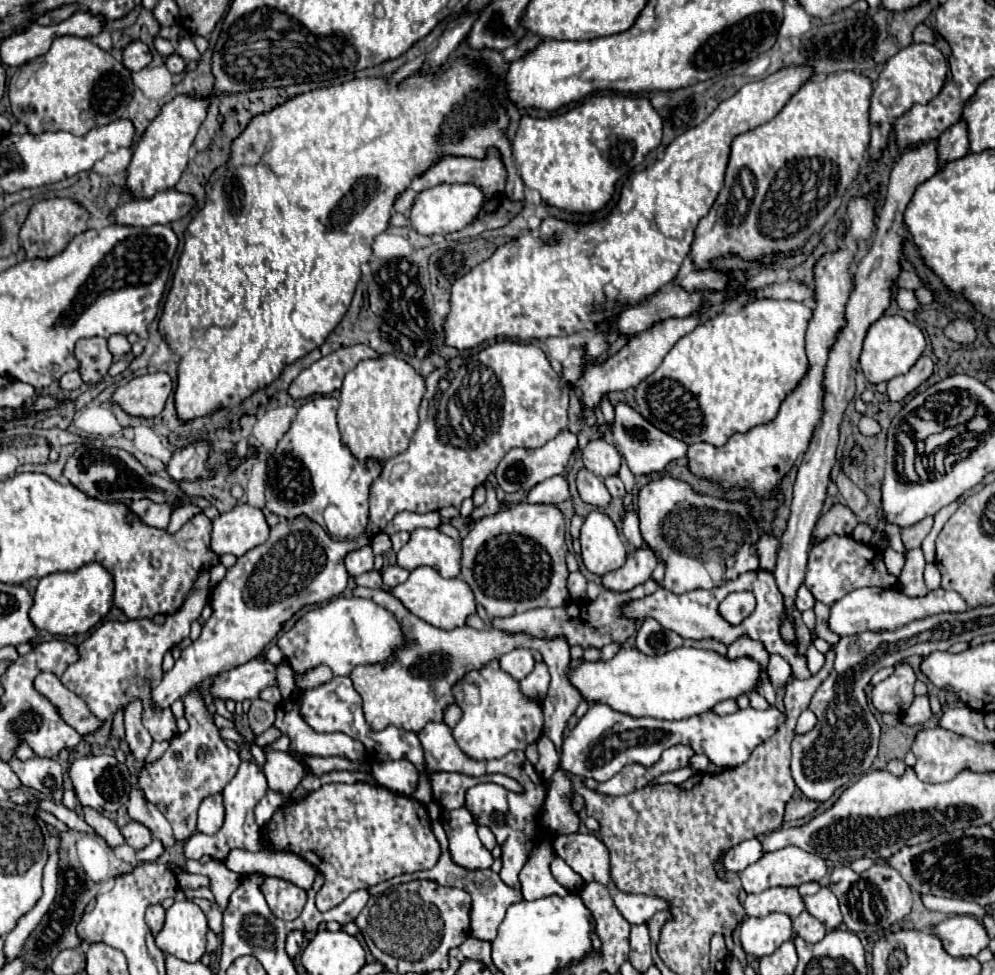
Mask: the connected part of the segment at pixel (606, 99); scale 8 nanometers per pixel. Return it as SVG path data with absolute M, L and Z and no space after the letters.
M589 96L581 106L573 106L565 114L555 114L549 118L531 118L525 114L513 138L513 156L519 168L519 174L527 188L533 188L541 194L543 202L563 208L567 212L597 212L603 208L613 192L615 182L633 170L643 158L661 144L663 120L657 110L651 106L649 98L643 96Z

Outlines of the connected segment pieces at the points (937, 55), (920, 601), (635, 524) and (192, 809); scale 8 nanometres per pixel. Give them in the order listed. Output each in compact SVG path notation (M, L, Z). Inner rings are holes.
M911 44L887 60L871 96L871 150L881 150L887 144L893 120L905 114L913 104L927 104L941 92L947 70L947 58L933 44Z
M859 588L845 594L831 606L827 626L839 636L849 636L865 630L897 630L907 622L939 612L965 612L965 600L957 592L949 592L943 588L933 590L923 598L909 598L895 588Z
M625 512L623 518L623 536L627 538L627 542L631 544L631 548L643 548L643 538L639 532L639 518L635 512Z
M199 692L185 694L183 704L189 730L185 734L177 734L161 760L157 760L155 764L147 764L137 778L137 786L145 792L145 798L153 802L169 820L175 840L187 840L195 832L199 804L207 796L223 792L241 764L237 750L227 748L221 740L219 730L213 724L213 716L207 712Z

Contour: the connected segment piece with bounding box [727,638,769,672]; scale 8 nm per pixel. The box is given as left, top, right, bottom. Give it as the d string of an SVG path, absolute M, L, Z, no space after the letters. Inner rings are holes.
M739 638L735 644L729 646L727 658L735 660L735 658L743 658L743 656L751 656L751 658L761 666L763 672L767 670L769 654L767 654L767 650L765 650L759 642L753 642L753 640L749 640L749 638Z

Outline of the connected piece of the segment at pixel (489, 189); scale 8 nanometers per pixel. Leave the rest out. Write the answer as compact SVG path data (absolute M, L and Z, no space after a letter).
M489 150L487 158L457 158L443 156L435 166L431 166L423 176L411 182L411 188L419 194L427 188L439 184L475 184L483 190L487 200L503 194L505 190L505 166L495 150Z

